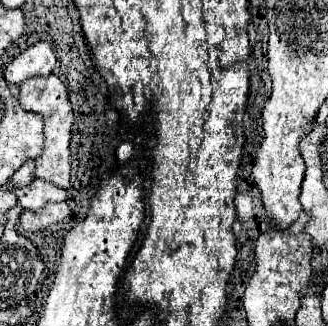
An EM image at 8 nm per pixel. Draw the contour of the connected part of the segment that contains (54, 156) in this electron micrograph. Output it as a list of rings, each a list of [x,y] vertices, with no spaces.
[[[51,74],[47,78],[35,76],[35,78],[25,80],[19,86],[19,102],[21,102],[23,110],[43,116],[43,122],[45,122],[45,148],[43,148],[43,154],[35,160],[35,164],[37,164],[35,176],[49,180],[61,188],[69,188],[69,170],[71,170],[69,144],[71,144],[71,126],[73,126],[75,116],[73,116],[67,88],[55,74]]]

